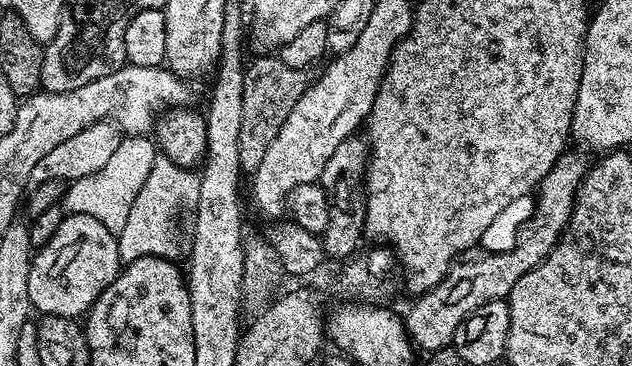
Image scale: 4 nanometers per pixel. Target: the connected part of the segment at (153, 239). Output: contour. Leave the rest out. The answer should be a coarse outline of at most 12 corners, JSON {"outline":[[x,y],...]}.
{"outline":[[162,156],[117,236],[120,263],[174,255],[200,175]]}

